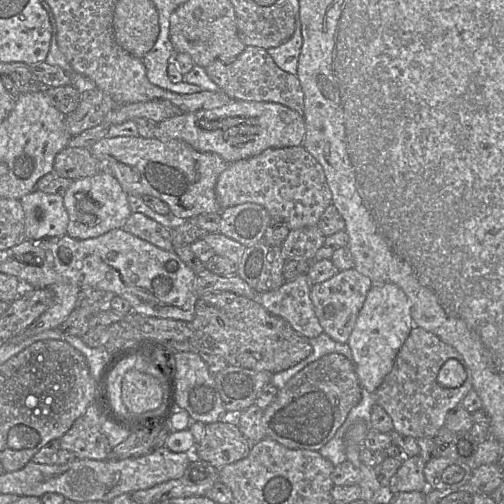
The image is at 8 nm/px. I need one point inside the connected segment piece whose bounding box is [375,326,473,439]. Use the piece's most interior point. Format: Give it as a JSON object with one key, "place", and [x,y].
{"place":[418,405]}

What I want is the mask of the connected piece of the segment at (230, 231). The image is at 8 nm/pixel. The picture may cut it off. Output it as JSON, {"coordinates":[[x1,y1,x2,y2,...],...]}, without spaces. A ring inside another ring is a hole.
{"coordinates":[[252,202,223,209,220,214,220,233,245,247,263,240,272,219,263,206]]}

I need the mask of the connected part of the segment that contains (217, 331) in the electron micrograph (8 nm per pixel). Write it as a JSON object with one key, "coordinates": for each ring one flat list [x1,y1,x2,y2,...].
{"coordinates":[[211,292,200,297,195,307,195,318,190,326,201,340,201,349,212,348,215,353,226,359,228,366,278,373,295,366,313,351,309,339,294,330,287,321,270,313,256,301,232,292]]}

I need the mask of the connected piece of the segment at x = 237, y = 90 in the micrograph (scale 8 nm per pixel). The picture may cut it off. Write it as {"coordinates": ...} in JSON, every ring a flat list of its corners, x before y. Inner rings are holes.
{"coordinates":[[245,47,233,62,225,65,228,69,228,83,220,90,232,100,278,103,303,114,304,93,297,75,280,69,267,50,260,47]]}

